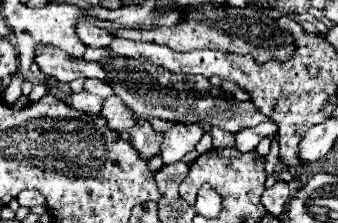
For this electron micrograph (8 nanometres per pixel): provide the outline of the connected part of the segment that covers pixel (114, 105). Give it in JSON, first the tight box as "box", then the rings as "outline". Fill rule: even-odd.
{"box":[102,95,136,131],"outline":[[[112,95],[104,101],[102,115],[108,119],[108,127],[114,131],[130,131],[136,125],[132,111],[116,95]]]}

